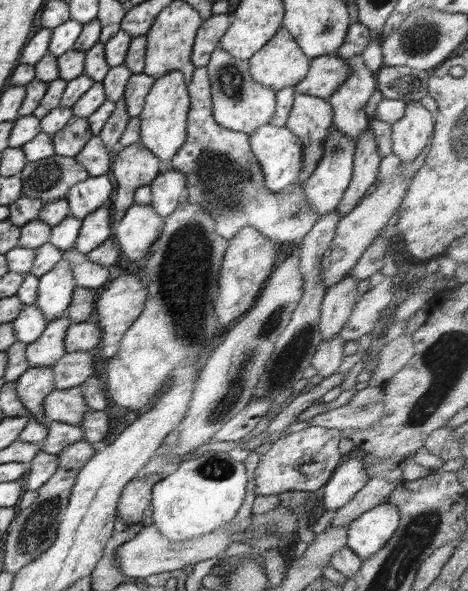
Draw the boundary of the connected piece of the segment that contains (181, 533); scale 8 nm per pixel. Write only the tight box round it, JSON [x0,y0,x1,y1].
[147,451,246,542]

